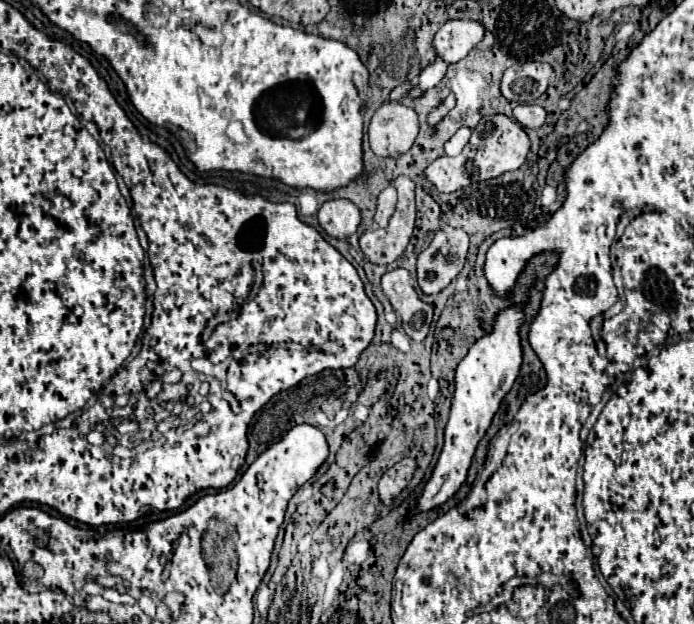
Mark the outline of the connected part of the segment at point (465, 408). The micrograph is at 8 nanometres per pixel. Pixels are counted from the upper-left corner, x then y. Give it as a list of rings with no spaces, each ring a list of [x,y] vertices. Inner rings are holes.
[[[514,304],[500,312],[496,312],[492,322],[492,332],[482,336],[472,344],[464,360],[456,368],[456,390],[452,398],[450,418],[444,430],[444,448],[440,458],[432,470],[430,480],[424,484],[422,494],[418,496],[414,508],[410,508],[410,516],[420,512],[428,512],[446,500],[450,500],[466,480],[472,456],[476,452],[478,442],[486,434],[492,416],[498,412],[502,398],[510,392],[514,380],[518,378],[522,366],[522,344],[520,344],[520,326],[526,320],[524,314],[526,304]]]

